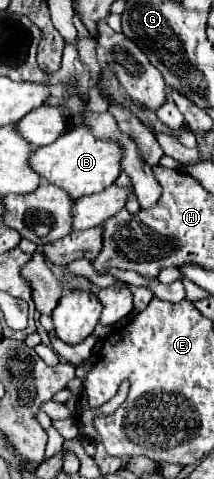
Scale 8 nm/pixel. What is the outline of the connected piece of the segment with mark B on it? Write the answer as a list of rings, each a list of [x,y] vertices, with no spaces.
[[[79,126],[73,130],[67,130],[65,136],[59,136],[53,144],[41,146],[31,152],[29,166],[47,182],[53,184],[69,194],[71,200],[77,200],[85,194],[95,194],[109,184],[113,184],[121,172],[121,148],[113,142],[103,142],[95,138],[89,128]]]

